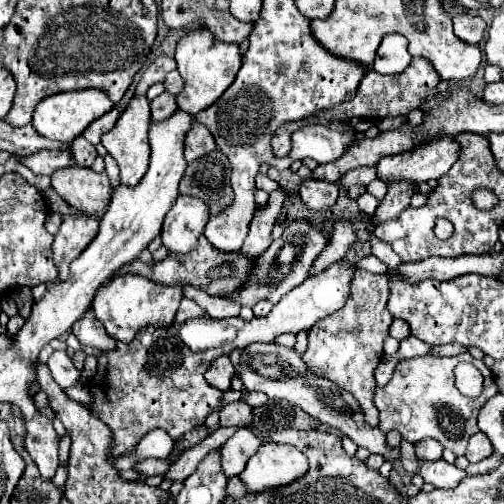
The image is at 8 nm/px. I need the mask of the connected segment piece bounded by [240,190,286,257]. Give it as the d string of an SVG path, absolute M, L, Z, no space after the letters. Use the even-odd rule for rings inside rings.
M276 190L269 194L268 207L264 211L258 211L250 223L250 231L244 239L244 245L240 249L242 255L246 257L258 257L262 255L270 243L272 243L272 227L280 215L280 209L284 207L284 199L286 195L282 195L282 191Z

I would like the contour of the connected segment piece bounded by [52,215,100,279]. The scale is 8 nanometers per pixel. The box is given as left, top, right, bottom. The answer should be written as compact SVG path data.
M86 215L62 217L62 225L54 237L54 263L58 267L60 279L68 277L68 265L88 247L88 243L98 233L98 219Z

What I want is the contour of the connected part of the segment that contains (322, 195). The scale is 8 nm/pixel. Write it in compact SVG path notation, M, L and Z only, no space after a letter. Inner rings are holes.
M310 177L306 181L302 181L302 185L298 189L302 201L312 211L328 211L336 203L338 191L340 189L338 189L336 183L328 183L328 181L320 181L320 179L310 179Z

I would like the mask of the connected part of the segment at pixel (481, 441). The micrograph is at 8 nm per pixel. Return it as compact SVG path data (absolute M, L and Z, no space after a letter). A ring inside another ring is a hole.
M474 433L468 441L468 449L466 449L466 457L470 463L478 463L486 457L490 457L494 453L492 445L490 445L490 439L484 435L484 433Z

